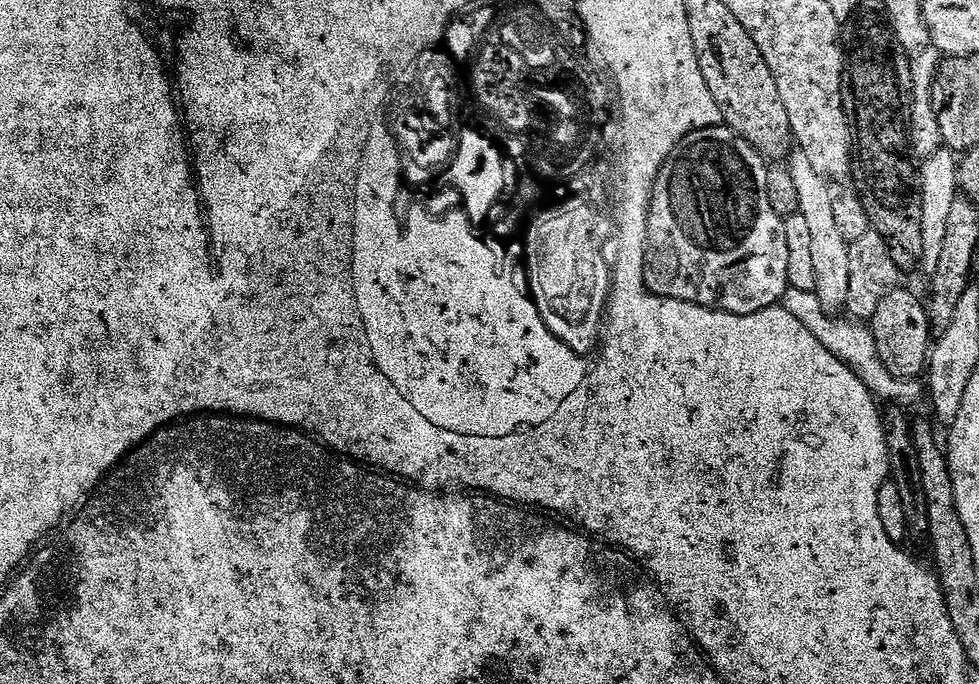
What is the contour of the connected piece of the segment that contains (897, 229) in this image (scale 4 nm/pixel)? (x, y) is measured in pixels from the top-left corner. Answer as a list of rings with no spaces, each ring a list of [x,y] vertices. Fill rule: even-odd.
[[[848,100],[846,118],[852,128],[852,176],[856,188],[864,199],[864,212],[868,215],[871,231],[886,242],[890,258],[908,274],[911,268],[919,269],[923,258],[922,250],[922,190],[918,160],[913,155],[909,120],[913,100]]]

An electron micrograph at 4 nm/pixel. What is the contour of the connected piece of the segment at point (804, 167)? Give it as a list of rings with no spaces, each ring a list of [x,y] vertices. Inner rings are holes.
[[[802,154],[793,155],[792,188],[796,191],[796,200],[800,203],[798,214],[806,218],[810,230],[810,254],[814,258],[815,294],[824,308],[832,314],[839,313],[846,305],[846,294],[850,291],[850,254],[849,241],[844,240],[844,232],[836,221],[836,208],[832,205],[832,192],[829,181],[815,172],[808,159]]]

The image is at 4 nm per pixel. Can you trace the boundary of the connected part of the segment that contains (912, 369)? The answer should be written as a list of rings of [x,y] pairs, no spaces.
[[[897,286],[894,291],[888,291],[878,302],[878,309],[870,321],[870,329],[884,368],[896,378],[919,379],[925,373],[932,342],[928,311],[922,298],[920,300],[903,288]]]

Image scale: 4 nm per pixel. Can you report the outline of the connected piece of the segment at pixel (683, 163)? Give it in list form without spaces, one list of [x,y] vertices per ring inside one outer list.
[[[727,126],[703,128],[697,132],[691,132],[689,136],[682,138],[682,142],[678,142],[678,146],[670,154],[670,158],[666,158],[666,162],[654,182],[652,201],[648,210],[648,253],[645,262],[645,282],[654,295],[690,302],[703,308],[714,308],[718,312],[729,312],[739,316],[775,308],[781,303],[789,288],[786,262],[790,260],[790,252],[786,250],[785,217],[779,216],[775,206],[772,205],[772,196],[768,193],[768,168],[764,164],[767,164],[765,157],[761,156],[754,146],[750,146],[750,142],[746,142]]]

